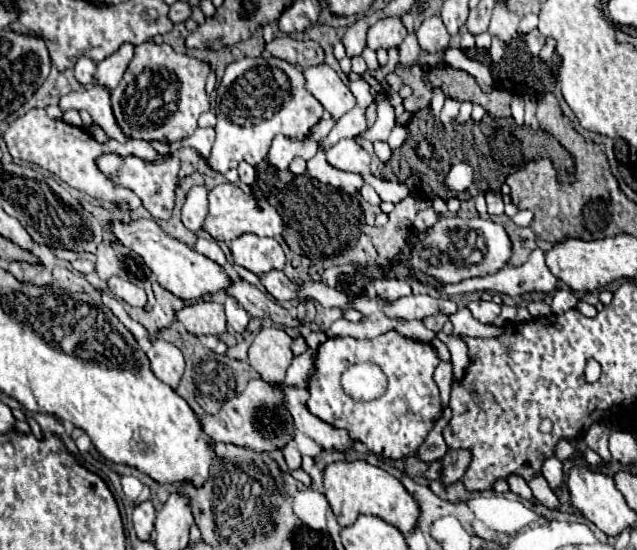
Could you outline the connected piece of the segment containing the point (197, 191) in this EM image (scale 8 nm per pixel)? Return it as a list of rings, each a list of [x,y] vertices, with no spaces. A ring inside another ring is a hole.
[[[204,185],[192,187],[186,193],[186,201],[182,207],[182,223],[194,233],[198,233],[202,229],[202,221],[204,221],[206,211],[208,211],[206,195],[208,195],[208,189]]]

